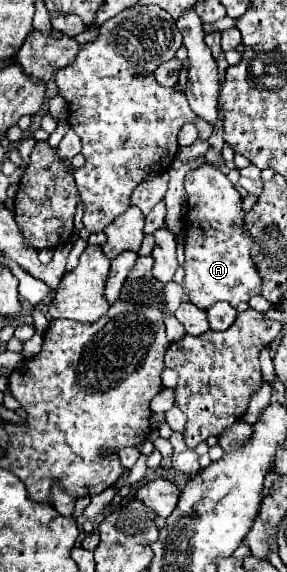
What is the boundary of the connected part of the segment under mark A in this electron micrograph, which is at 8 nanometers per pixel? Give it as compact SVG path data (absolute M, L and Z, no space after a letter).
M202 164L192 168L184 186L188 192L186 212L186 244L184 244L184 280L182 288L190 296L190 302L202 310L208 310L214 302L230 302L234 308L240 302L248 302L260 294L262 278L250 260L250 236L242 232L242 200L226 174L214 164Z

